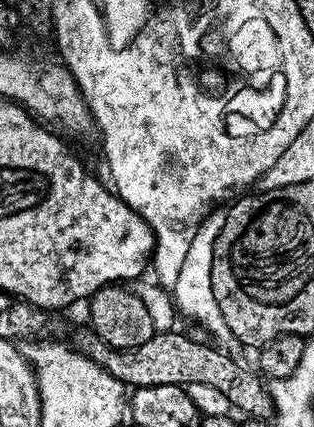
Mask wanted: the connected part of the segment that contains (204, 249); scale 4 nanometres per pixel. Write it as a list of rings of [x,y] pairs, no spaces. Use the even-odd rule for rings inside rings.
[[[214,208],[211,209],[210,215],[199,224],[196,236],[192,236],[192,245],[188,247],[188,256],[184,256],[184,264],[180,267],[180,277],[176,279],[172,294],[171,291],[163,290],[153,281],[146,280],[147,282],[141,283],[143,286],[140,287],[140,293],[144,300],[144,308],[148,308],[148,313],[152,316],[155,331],[169,331],[171,329],[170,309],[173,308],[175,302],[192,321],[199,322],[215,338],[210,337],[219,347],[230,348],[235,345],[228,324],[224,324],[224,315],[220,312],[220,304],[216,304],[216,300],[212,296],[212,280],[210,279],[212,252],[216,244],[216,236],[220,236],[220,228],[224,228],[225,219],[226,210]]]

